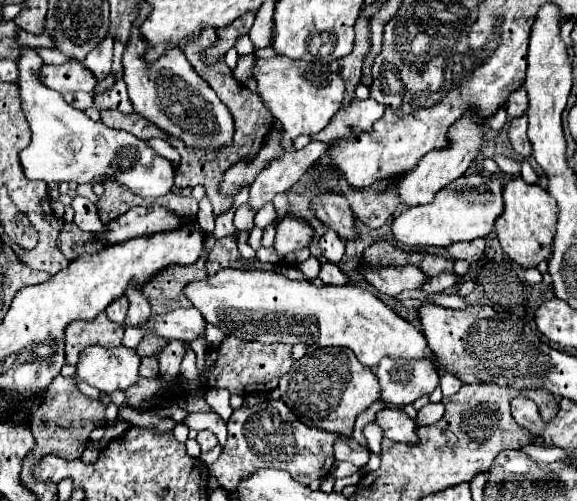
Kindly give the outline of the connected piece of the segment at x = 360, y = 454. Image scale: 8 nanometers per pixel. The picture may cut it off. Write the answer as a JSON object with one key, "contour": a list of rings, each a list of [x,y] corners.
{"contour":[[[338,435],[336,443],[334,443],[334,457],[336,457],[336,461],[350,461],[356,467],[364,467],[368,463],[370,451],[360,447],[352,437]]]}

